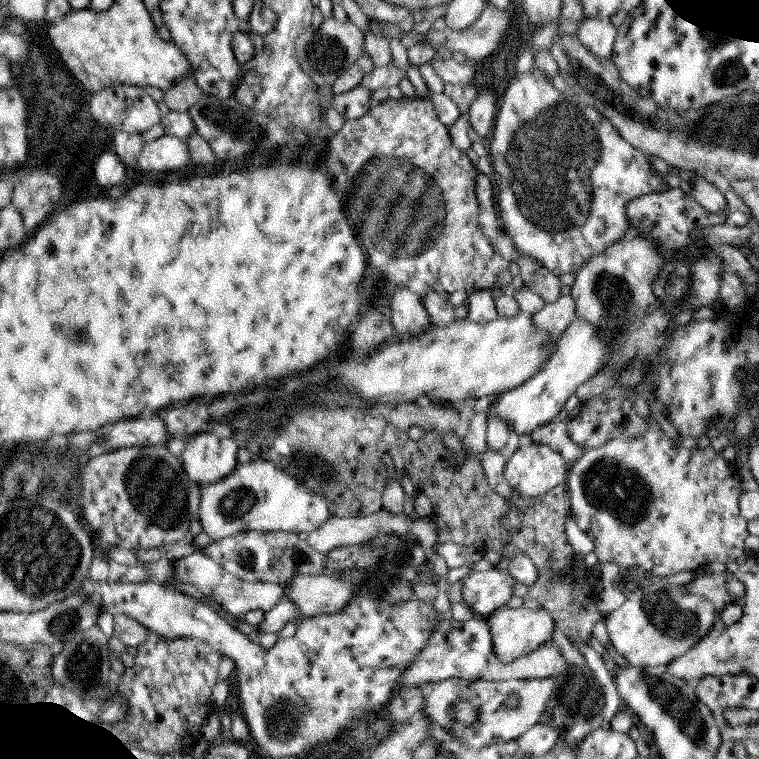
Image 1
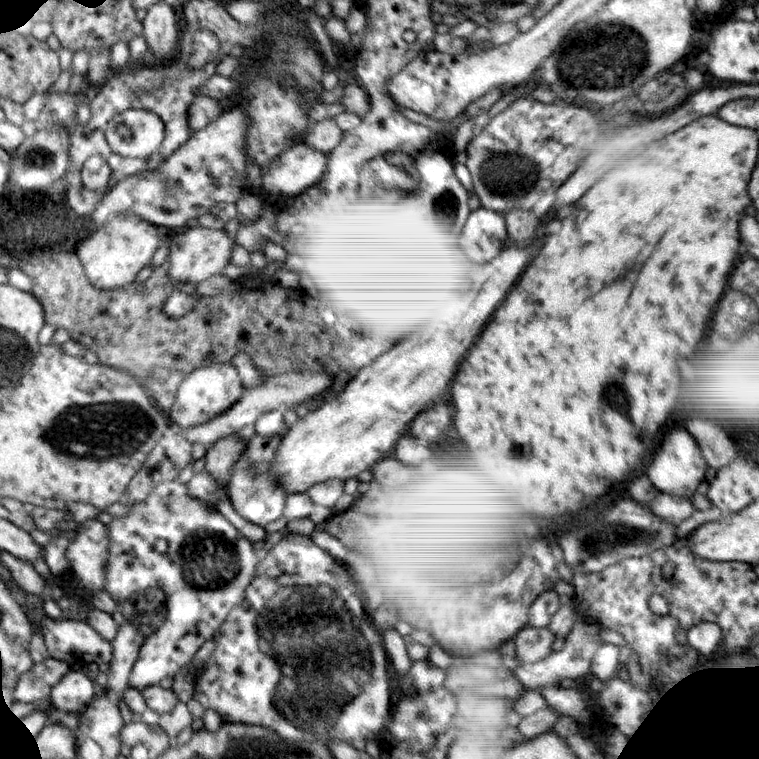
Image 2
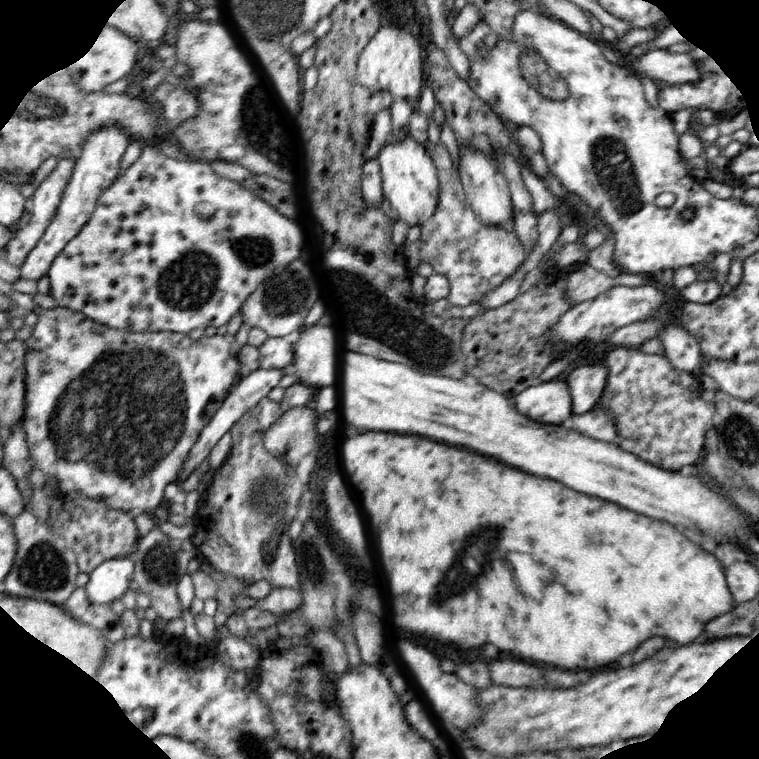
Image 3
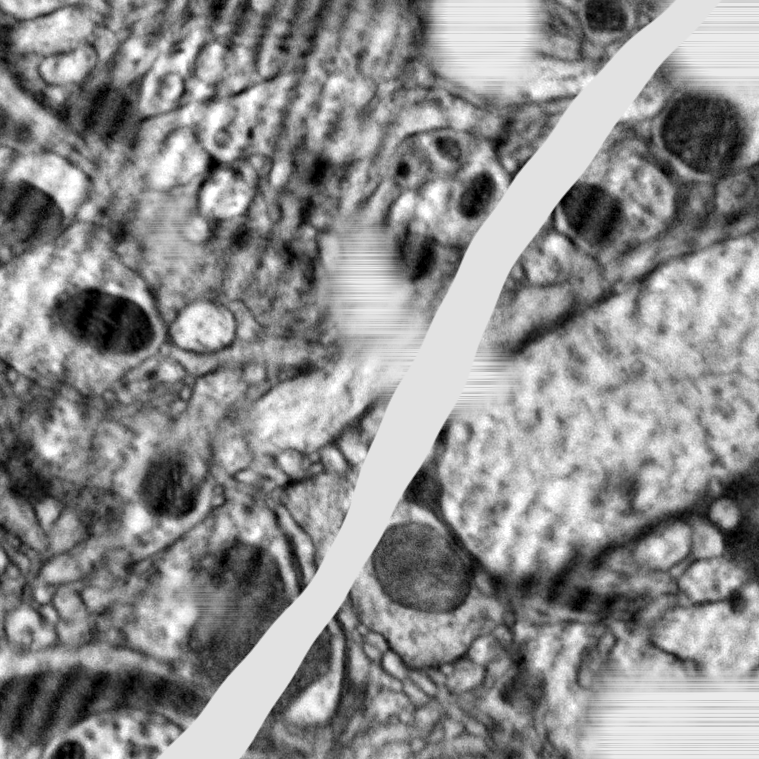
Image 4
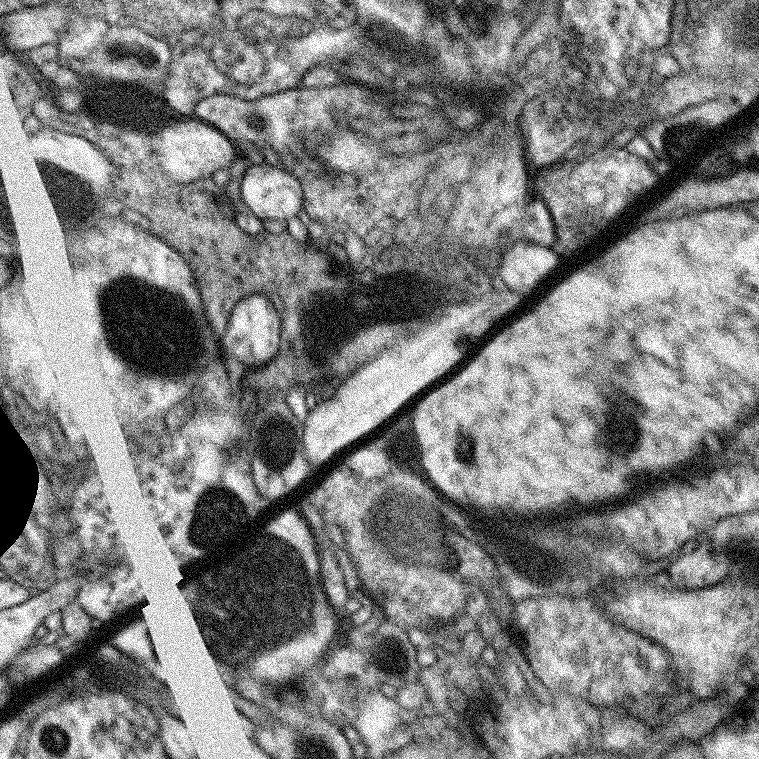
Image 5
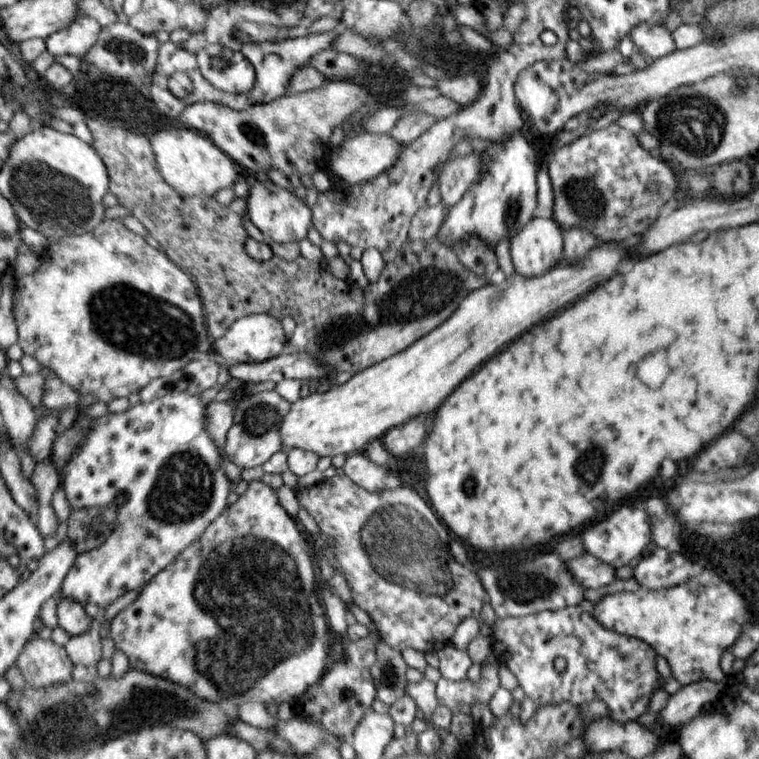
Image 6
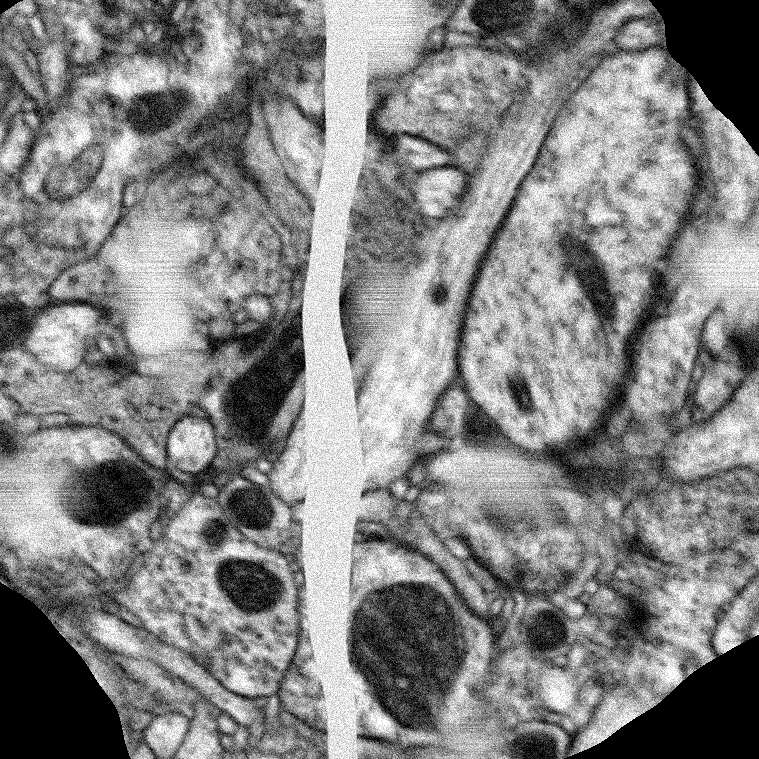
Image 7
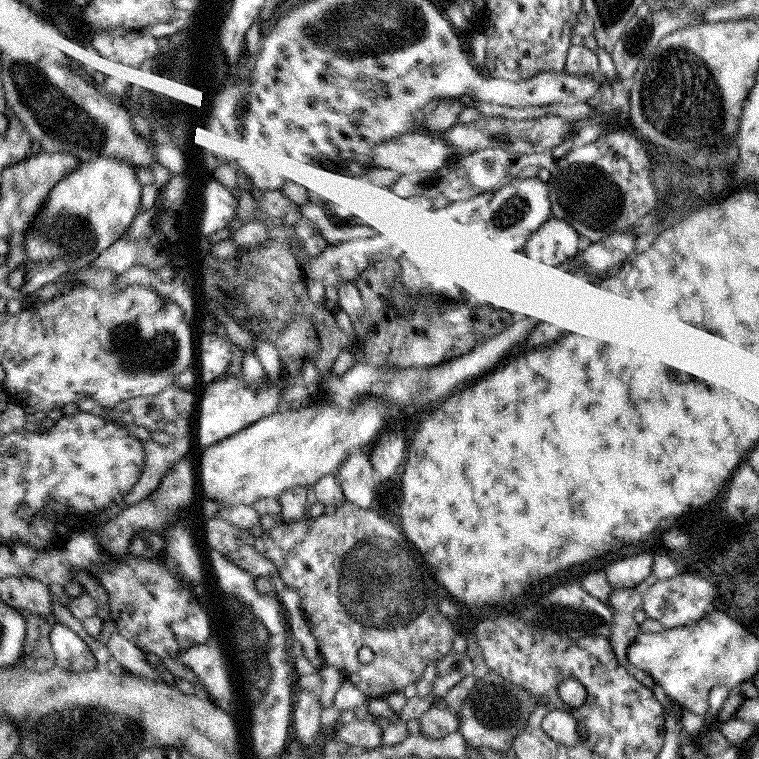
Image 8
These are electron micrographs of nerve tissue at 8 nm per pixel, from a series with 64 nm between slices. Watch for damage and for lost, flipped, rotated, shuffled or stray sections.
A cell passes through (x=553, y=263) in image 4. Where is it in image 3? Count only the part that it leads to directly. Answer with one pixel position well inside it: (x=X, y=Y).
(x=546, y=402)

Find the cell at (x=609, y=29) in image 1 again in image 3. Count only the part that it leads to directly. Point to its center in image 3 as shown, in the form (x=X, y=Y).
(x=1, y=494)

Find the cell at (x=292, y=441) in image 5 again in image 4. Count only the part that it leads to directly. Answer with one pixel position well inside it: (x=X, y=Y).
(x=231, y=455)

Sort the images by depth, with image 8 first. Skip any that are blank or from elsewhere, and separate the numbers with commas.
8, 1, 4, 2, 6, 5, 7, 3

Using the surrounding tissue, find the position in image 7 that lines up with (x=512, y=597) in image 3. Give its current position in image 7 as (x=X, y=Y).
(x=615, y=236)

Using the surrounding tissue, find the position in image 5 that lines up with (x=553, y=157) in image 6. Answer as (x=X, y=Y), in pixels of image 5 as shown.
(x=554, y=187)

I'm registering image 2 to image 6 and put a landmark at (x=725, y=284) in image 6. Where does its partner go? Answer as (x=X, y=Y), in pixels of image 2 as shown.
(x=676, y=177)

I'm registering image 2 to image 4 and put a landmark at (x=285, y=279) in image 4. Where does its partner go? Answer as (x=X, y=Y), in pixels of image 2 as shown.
(x=286, y=313)

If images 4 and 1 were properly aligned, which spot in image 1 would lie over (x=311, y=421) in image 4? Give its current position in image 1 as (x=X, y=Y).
(x=453, y=350)

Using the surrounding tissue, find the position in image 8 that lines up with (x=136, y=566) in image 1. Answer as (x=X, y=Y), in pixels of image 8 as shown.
(x=586, y=118)

